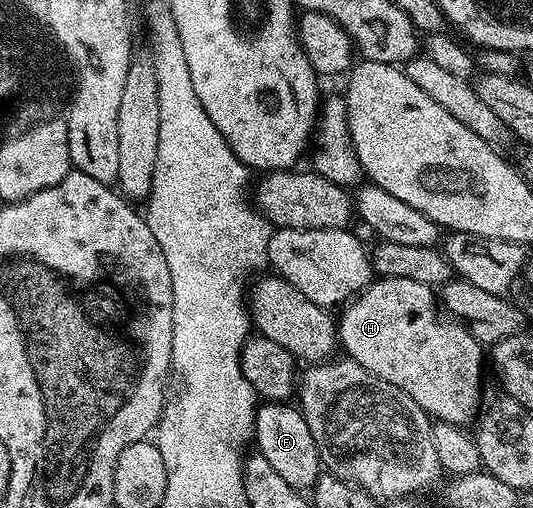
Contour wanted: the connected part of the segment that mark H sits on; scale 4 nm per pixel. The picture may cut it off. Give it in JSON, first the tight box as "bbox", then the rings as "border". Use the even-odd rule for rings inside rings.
{"bbox":[339,276,483,427],"border":[[[378,276],[344,306],[343,312],[345,314],[339,317],[339,345],[342,350],[345,348],[349,352],[346,354],[352,360],[358,361],[364,369],[371,371],[379,379],[399,387],[399,391],[411,395],[411,399],[415,399],[415,403],[419,403],[422,411],[428,413],[434,422],[465,427],[473,416],[478,416],[482,408],[483,346],[460,320],[449,315],[441,317],[442,310],[439,308],[434,286],[412,279]]]}

